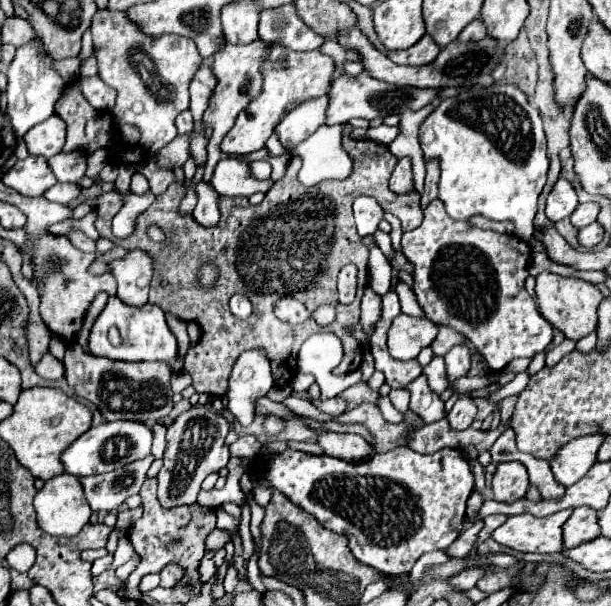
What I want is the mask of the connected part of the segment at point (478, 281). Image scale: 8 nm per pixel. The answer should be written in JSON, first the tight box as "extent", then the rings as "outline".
{"extent":[402,198,552,372],"outline":[[[436,198],[424,210],[422,224],[416,230],[402,234],[402,250],[406,260],[412,264],[412,290],[424,316],[436,326],[450,326],[466,336],[482,354],[490,372],[502,372],[514,358],[532,358],[546,350],[552,342],[552,326],[540,318],[534,298],[524,288],[528,278],[530,246],[520,238],[492,230],[480,230],[470,222],[452,220],[444,210],[442,200]]]}

